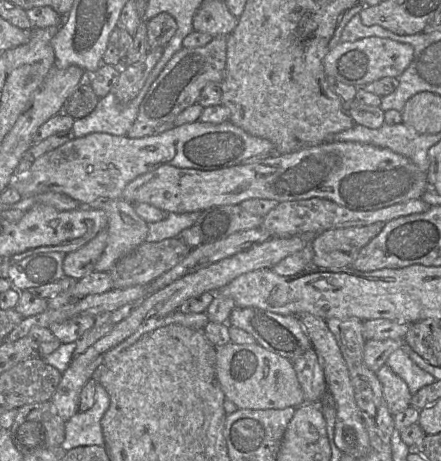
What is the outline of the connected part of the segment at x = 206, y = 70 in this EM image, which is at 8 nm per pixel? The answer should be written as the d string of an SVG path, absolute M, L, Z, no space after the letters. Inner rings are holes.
M219 35L213 37L211 41L196 48L182 47L168 61L157 79L153 82L139 106L137 118L128 132L131 138L142 138L161 134L175 127L176 117L186 108L198 103L202 89L208 82L222 82L225 77L225 67L227 58L227 36Z

